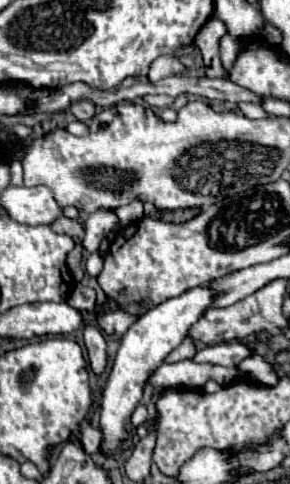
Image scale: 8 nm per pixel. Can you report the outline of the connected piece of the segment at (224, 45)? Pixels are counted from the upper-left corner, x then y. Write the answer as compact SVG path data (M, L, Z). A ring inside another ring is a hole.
M224 34L224 36L220 38L220 62L222 62L222 68L224 68L226 74L230 72L236 56L238 56L238 52L240 52L240 48L242 48L242 42L238 42L234 36Z

